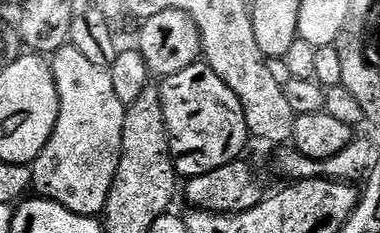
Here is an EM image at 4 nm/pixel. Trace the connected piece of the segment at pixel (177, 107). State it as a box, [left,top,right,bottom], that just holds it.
[159,64,251,180]

